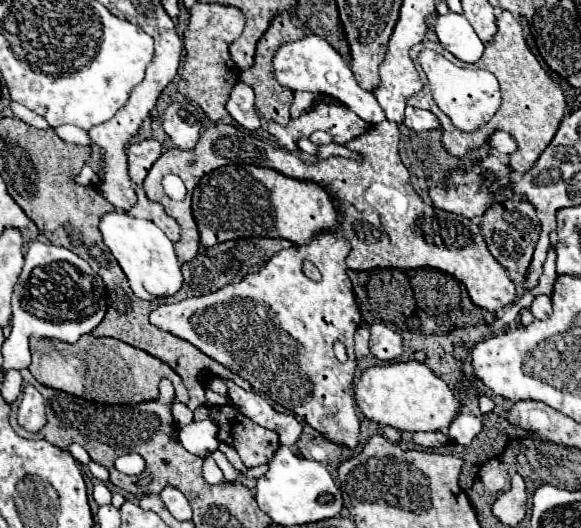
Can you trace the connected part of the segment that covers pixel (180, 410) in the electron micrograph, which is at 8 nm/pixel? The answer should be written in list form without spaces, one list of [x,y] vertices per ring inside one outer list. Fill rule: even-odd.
[[[174,403],[174,405],[172,405],[172,417],[174,417],[178,429],[182,429],[182,427],[186,427],[188,423],[194,421],[194,419],[192,419],[192,411],[190,411],[186,405],[182,405],[182,403]]]

